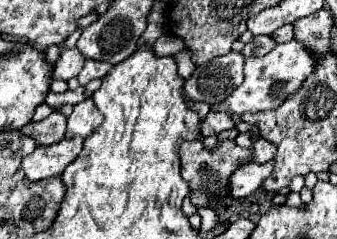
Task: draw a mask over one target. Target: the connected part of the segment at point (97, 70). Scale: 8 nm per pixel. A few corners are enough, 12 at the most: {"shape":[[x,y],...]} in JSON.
{"shape":[[87,60],[79,84],[85,86],[95,78],[103,78],[111,64]]}

